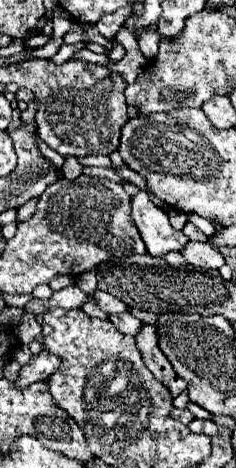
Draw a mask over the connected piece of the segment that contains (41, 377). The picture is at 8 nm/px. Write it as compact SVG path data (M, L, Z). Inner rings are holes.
M38 353L38 355L32 355L30 363L26 363L22 369L20 369L20 375L18 375L18 381L16 381L16 387L28 387L36 381L46 381L56 369L60 367L60 359L52 353Z

